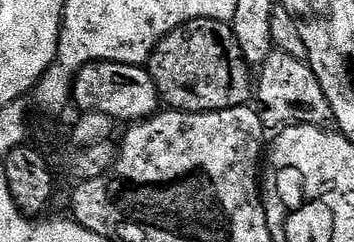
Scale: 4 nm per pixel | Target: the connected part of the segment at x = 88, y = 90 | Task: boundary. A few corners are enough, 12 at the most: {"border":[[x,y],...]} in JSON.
{"border":[[92,62],[73,79],[78,111],[118,124],[159,110],[148,69]]}

